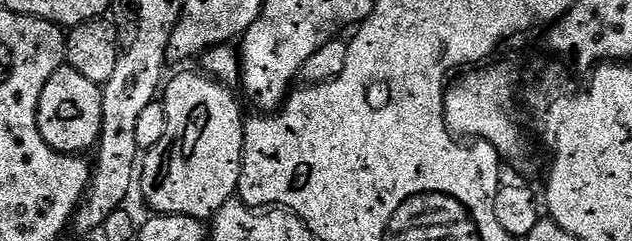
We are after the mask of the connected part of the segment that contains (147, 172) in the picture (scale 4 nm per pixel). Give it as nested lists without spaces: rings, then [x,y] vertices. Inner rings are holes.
[[[202,72],[179,73],[166,82],[161,93],[169,127],[165,139],[152,149],[146,150],[141,161],[141,185],[147,205],[155,213],[172,213],[190,217],[210,218],[218,213],[226,201],[236,196],[239,177],[243,173],[243,127],[244,114],[239,114],[239,105],[226,84],[220,83]]]

